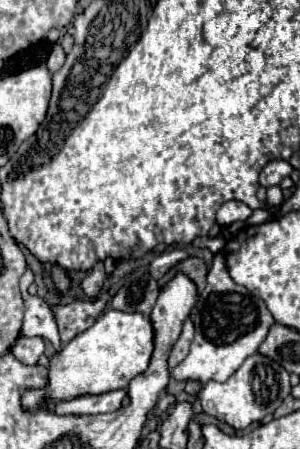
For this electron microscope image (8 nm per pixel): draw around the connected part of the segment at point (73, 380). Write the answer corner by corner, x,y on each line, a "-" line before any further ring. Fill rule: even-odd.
119,310
103,312
97,322
77,334
49,360
49,380
43,388
29,388
23,392
21,404
27,412
47,408
51,402
65,402
81,394
105,394
127,388
129,380
147,370
153,352
153,326
143,314
127,314

